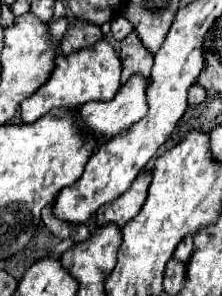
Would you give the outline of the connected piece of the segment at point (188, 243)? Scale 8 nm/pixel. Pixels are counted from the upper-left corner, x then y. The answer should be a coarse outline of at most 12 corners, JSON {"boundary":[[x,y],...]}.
{"boundary":[[192,236],[178,244],[174,258],[186,264],[192,256]]}

